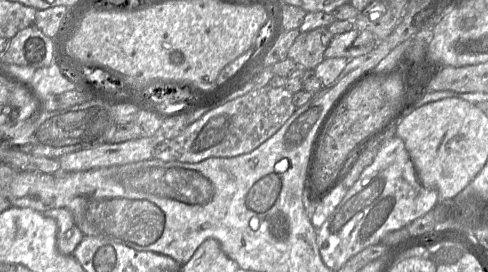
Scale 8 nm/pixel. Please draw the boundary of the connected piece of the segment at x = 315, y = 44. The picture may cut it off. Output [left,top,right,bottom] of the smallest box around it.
[287,27,332,70]

